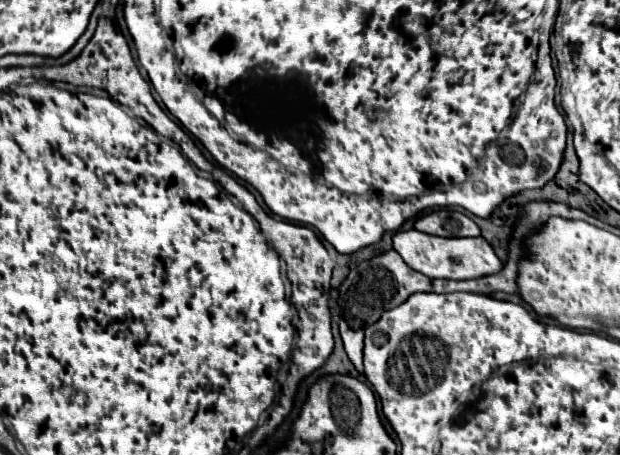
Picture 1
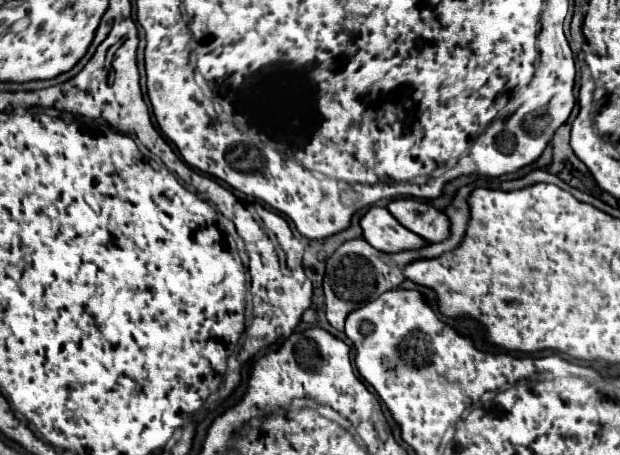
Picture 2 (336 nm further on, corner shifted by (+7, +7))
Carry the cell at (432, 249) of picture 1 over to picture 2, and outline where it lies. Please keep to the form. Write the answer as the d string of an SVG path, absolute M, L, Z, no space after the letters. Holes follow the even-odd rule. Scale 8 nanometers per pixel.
M371 207L359 221L363 239L379 251L397 253L401 249L415 249L417 245L427 245L421 237L401 227L385 207Z

